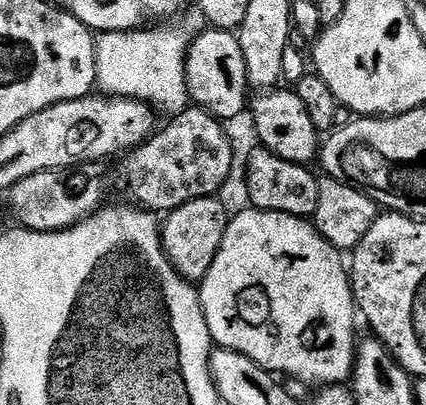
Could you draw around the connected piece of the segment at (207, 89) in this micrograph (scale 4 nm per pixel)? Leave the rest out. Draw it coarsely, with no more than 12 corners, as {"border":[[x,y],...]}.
{"border":[[236,32],[190,40],[192,104],[224,123],[251,94]]}

